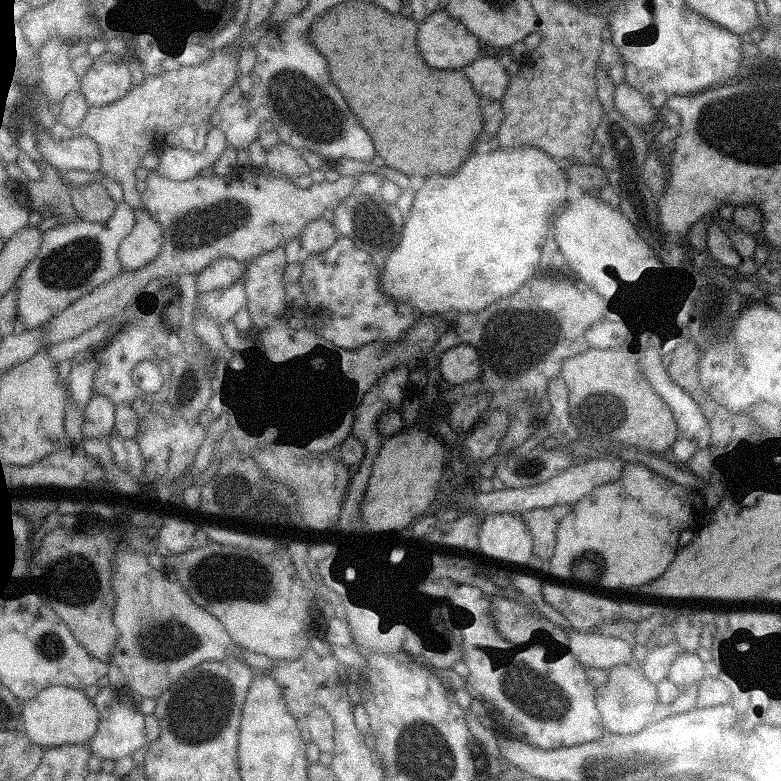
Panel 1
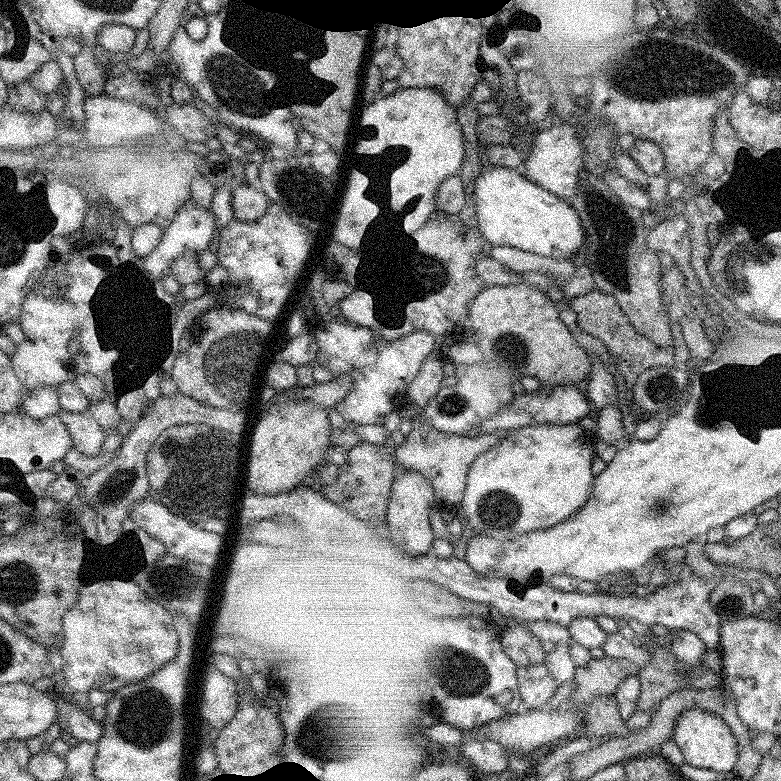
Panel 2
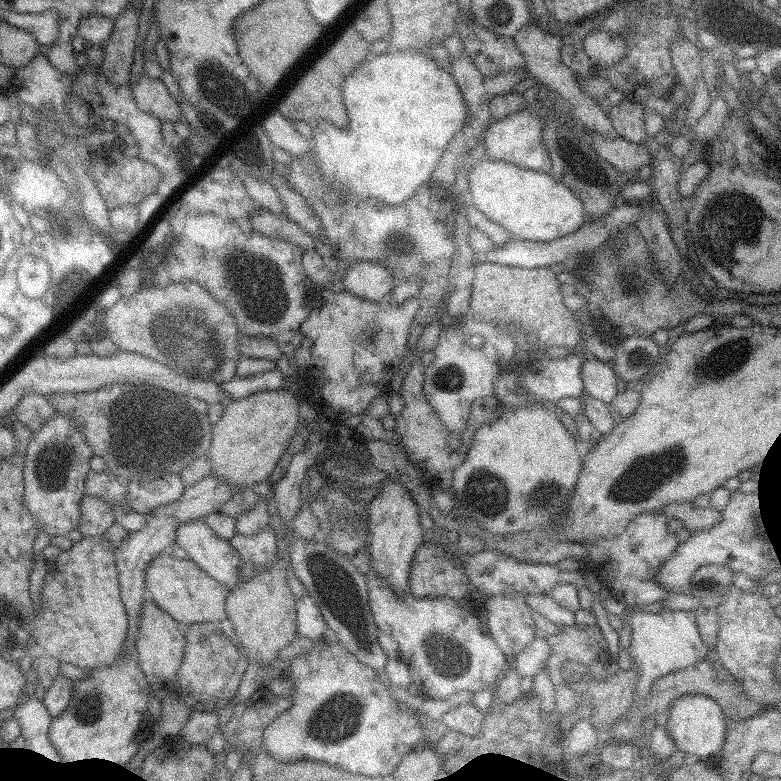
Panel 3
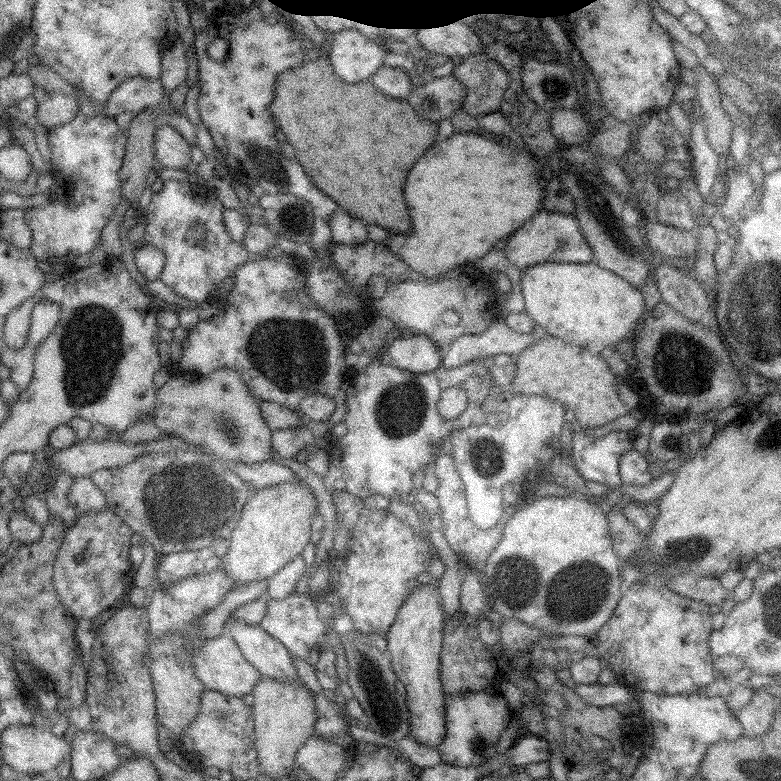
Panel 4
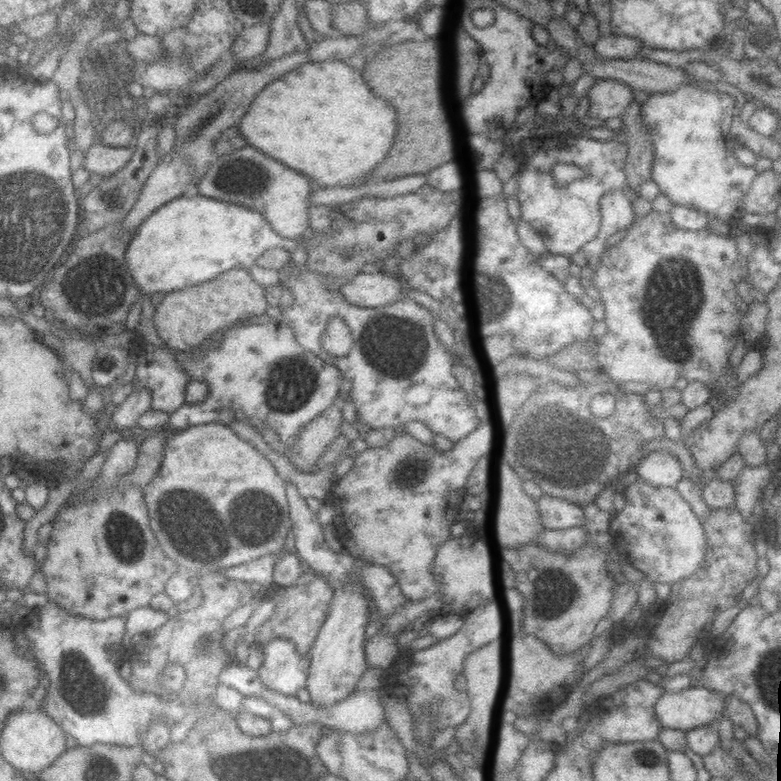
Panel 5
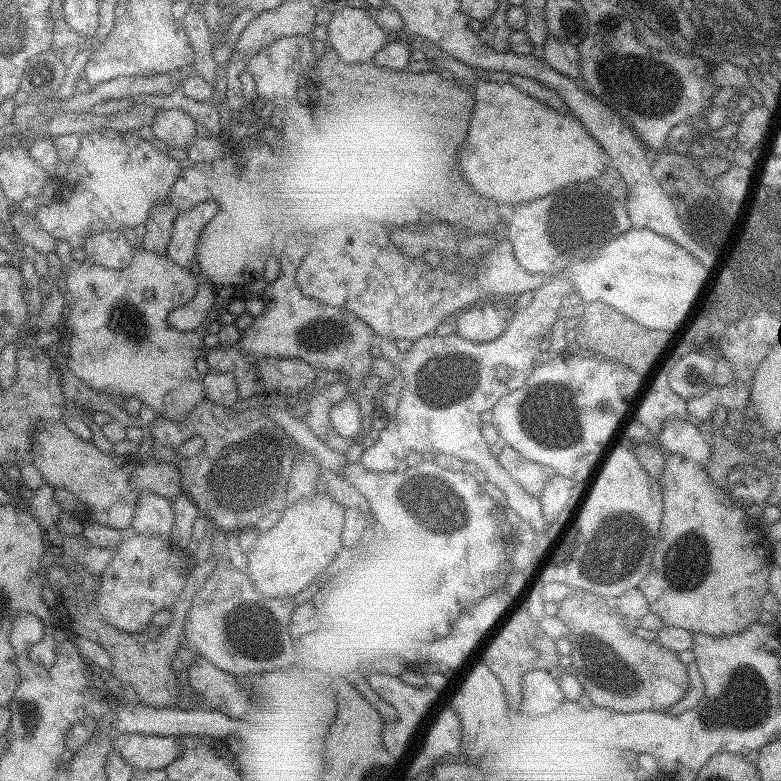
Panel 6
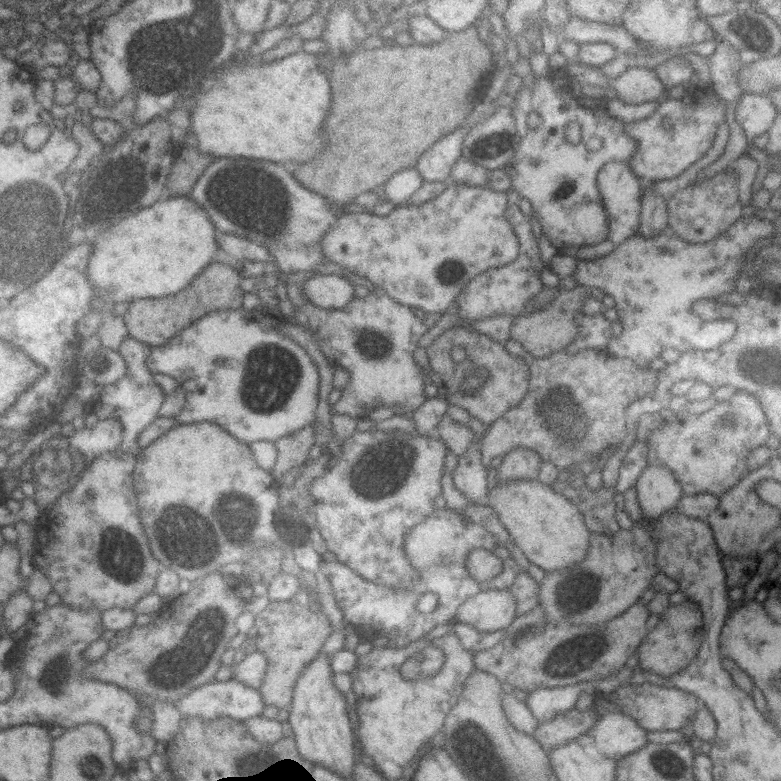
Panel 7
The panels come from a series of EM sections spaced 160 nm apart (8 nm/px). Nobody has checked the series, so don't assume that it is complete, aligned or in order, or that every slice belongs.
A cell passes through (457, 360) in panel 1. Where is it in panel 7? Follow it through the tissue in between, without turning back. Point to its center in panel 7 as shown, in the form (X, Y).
(335, 291)

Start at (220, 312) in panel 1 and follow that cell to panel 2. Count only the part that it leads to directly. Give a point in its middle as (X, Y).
(192, 229)

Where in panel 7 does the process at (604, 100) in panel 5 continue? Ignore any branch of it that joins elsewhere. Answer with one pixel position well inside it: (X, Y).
(639, 85)

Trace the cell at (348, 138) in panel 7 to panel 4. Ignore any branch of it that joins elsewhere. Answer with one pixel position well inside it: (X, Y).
(356, 146)

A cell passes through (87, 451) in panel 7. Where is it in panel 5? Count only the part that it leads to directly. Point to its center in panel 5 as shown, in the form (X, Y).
(124, 417)

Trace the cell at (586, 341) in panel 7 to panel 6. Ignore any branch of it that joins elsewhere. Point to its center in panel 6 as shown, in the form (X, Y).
(294, 327)

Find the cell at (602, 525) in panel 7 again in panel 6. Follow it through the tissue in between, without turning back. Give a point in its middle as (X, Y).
(145, 664)

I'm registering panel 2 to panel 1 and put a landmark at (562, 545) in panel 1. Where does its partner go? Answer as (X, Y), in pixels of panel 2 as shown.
(471, 484)

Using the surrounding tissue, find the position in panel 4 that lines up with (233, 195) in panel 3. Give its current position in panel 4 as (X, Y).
(278, 277)

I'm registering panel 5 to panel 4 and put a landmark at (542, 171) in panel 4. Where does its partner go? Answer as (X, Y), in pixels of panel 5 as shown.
(260, 102)

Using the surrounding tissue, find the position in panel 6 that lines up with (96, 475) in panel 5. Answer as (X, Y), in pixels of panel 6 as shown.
(709, 491)

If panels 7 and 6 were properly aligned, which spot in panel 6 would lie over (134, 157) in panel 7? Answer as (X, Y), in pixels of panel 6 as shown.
(687, 189)

